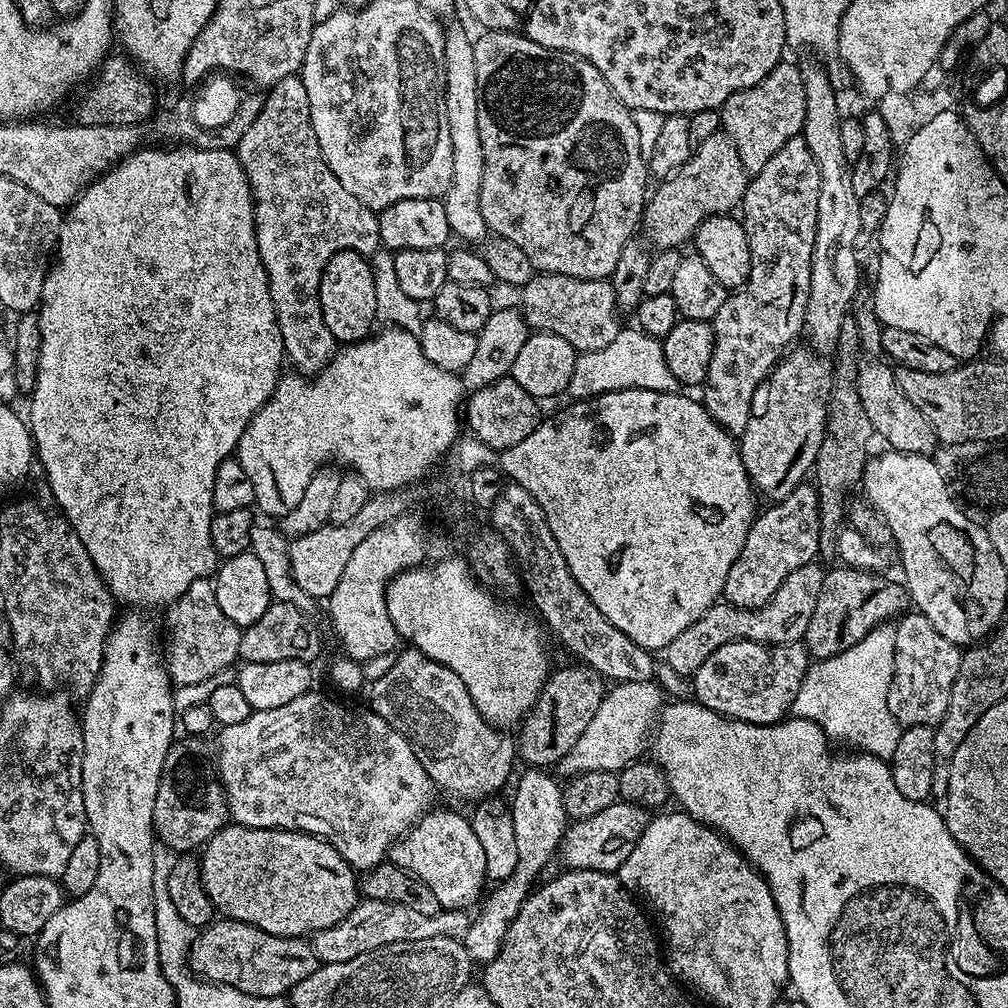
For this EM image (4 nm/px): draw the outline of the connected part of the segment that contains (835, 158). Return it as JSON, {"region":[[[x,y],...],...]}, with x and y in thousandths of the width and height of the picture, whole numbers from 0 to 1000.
{"region":[[[813,63],[810,63],[794,67],[796,85],[800,89],[800,117],[796,134],[800,145],[804,145],[804,153],[808,153],[808,161],[812,161],[813,174],[812,224],[808,232],[804,296],[798,313],[798,329],[806,336],[805,344],[813,352],[821,355],[829,348],[835,319],[842,316],[845,297],[853,286],[853,258],[849,255],[849,237],[853,234],[855,195],[847,192],[845,163],[835,150],[835,110],[833,111],[833,103],[829,100],[830,88],[826,87],[820,70]]]}

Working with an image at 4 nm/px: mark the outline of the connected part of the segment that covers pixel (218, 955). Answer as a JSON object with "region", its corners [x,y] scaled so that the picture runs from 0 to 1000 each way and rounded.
{"region":[[[223,911],[211,912],[210,916],[189,934],[187,954],[193,967],[211,976],[232,978],[232,982],[240,982],[249,988],[281,989],[289,985],[290,980],[300,974],[300,970],[308,970],[308,966],[312,966],[315,959],[313,944],[305,932],[273,929],[244,915]]]}

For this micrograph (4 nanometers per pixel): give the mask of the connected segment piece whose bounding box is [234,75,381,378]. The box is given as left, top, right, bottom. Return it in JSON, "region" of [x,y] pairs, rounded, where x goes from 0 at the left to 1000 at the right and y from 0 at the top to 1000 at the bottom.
{"region":[[[297,74],[285,75],[280,77],[280,81],[271,83],[265,88],[262,96],[262,104],[260,111],[256,113],[256,117],[252,117],[252,125],[248,125],[248,129],[244,129],[244,133],[240,133],[240,141],[232,148],[234,156],[238,159],[240,169],[246,178],[246,184],[250,187],[250,196],[254,203],[254,239],[256,240],[256,252],[260,256],[260,264],[266,273],[266,283],[268,284],[268,296],[272,300],[272,308],[274,309],[274,318],[276,319],[276,327],[280,331],[280,339],[282,340],[282,352],[287,362],[291,361],[293,368],[299,373],[311,374],[329,358],[330,353],[335,348],[335,339],[331,335],[331,331],[327,331],[327,327],[323,327],[323,315],[319,312],[319,300],[317,299],[317,277],[321,271],[323,260],[327,260],[327,256],[331,252],[335,252],[339,248],[351,248],[355,252],[368,255],[378,245],[377,229],[375,228],[375,214],[370,207],[364,206],[359,200],[355,200],[355,196],[351,196],[351,192],[347,192],[347,188],[343,188],[343,185],[339,185],[339,181],[335,181],[335,177],[331,177],[331,173],[327,169],[327,165],[323,165],[323,161],[317,152],[315,145],[315,137],[312,133],[312,125],[308,121],[308,100],[304,97],[304,85],[300,85]]]}

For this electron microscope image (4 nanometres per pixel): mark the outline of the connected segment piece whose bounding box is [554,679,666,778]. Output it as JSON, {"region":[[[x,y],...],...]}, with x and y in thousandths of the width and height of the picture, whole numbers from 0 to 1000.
{"region":[[[646,674],[637,677],[608,678],[600,686],[589,712],[585,712],[581,724],[577,724],[573,736],[565,740],[565,748],[562,748],[550,760],[551,769],[556,772],[566,772],[585,764],[614,768],[622,758],[636,753],[640,749],[639,741],[642,738],[644,741],[645,731],[661,697],[658,685],[647,678]]]}

